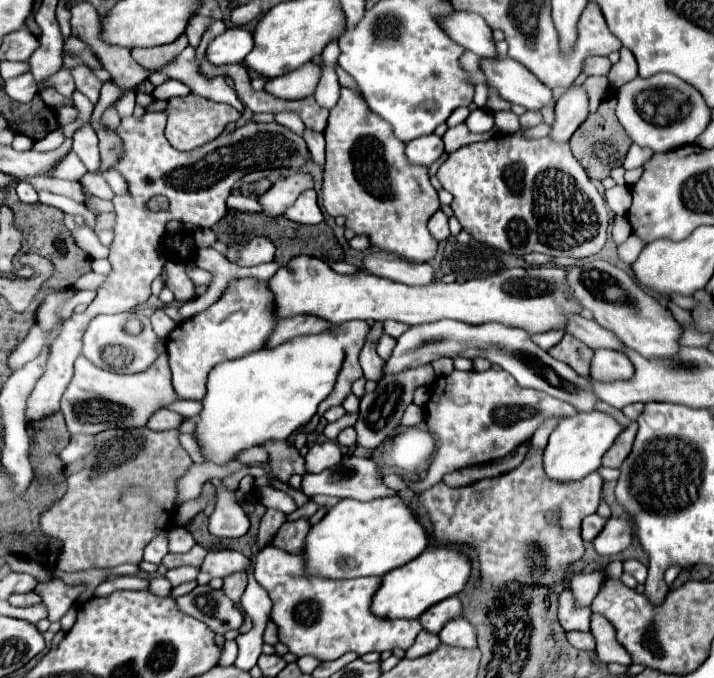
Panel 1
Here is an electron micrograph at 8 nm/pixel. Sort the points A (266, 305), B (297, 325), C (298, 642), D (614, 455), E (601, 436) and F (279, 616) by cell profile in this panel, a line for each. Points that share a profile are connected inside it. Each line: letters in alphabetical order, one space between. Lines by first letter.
A
B
C F
D
E

